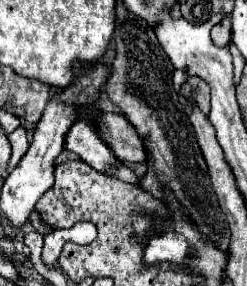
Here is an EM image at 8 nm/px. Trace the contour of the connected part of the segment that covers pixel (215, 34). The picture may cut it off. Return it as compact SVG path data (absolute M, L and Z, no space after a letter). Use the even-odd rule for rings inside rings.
M225 16L219 24L213 26L211 30L211 40L217 44L217 46L227 46L229 40L231 40L231 20Z

